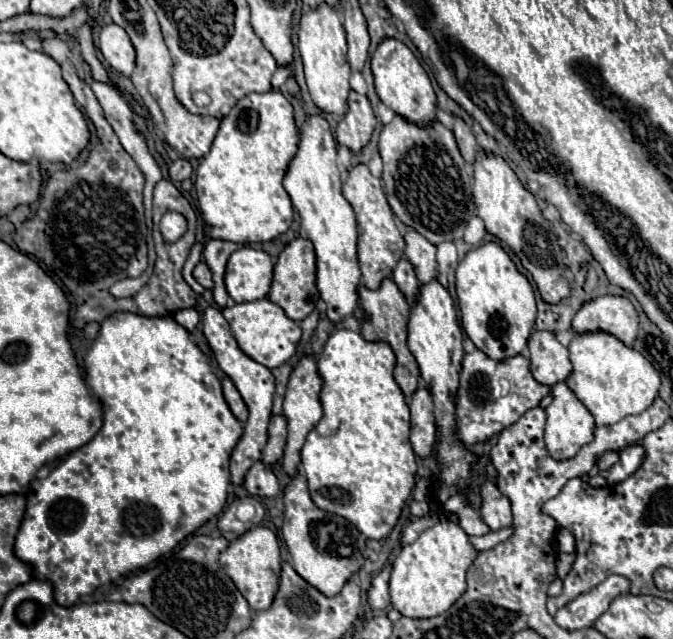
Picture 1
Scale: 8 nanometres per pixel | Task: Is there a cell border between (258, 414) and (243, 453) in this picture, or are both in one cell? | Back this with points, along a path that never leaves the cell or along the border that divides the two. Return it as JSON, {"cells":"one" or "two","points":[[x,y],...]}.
{"cells":"one","points":[[249,433]]}

